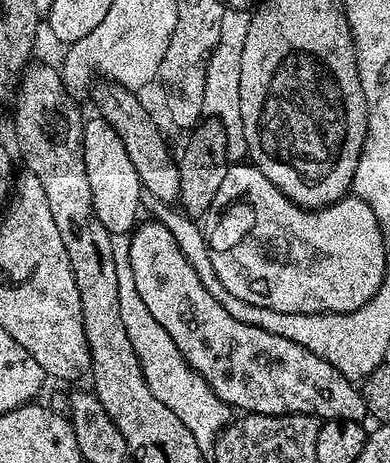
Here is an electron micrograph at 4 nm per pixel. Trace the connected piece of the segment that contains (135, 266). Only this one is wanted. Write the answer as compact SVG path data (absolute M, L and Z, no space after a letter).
M157 221L138 224L129 237L129 262L135 275L135 289L139 291L143 303L147 303L147 311L151 311L155 323L159 323L159 327L171 335L183 359L206 380L211 391L223 403L242 414L262 413L281 417L284 413L302 413L321 421L366 420L364 392L331 363L307 347L291 343L291 339L283 339L283 335L271 335L271 331L263 331L263 327L251 327L251 323L239 323L239 319L231 319L231 315L223 311L223 306L215 300L211 291L203 287L199 275L195 275L195 267L187 263L187 255L179 251L179 243L175 243L170 226L160 225Z

